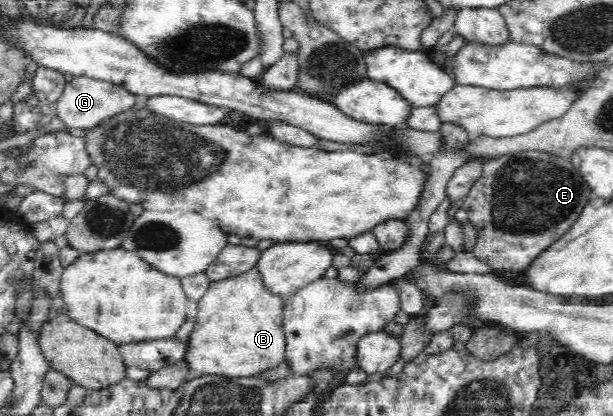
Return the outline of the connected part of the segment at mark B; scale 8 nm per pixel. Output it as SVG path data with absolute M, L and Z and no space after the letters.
M258 268L239 276L211 282L199 300L195 327L185 356L198 374L252 377L283 362L285 297L270 291Z

